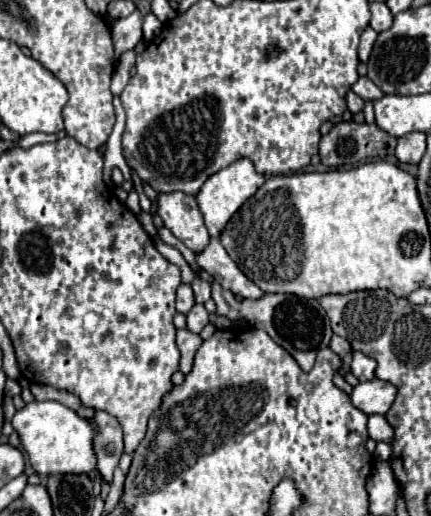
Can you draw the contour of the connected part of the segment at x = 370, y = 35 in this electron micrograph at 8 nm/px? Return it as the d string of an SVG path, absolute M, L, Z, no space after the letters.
M368 26L364 32L362 32L362 36L360 36L360 46L358 46L358 58L360 58L360 62L366 62L368 60L368 56L370 56L370 52L372 52L372 46L374 46L374 42L376 42L376 32Z

